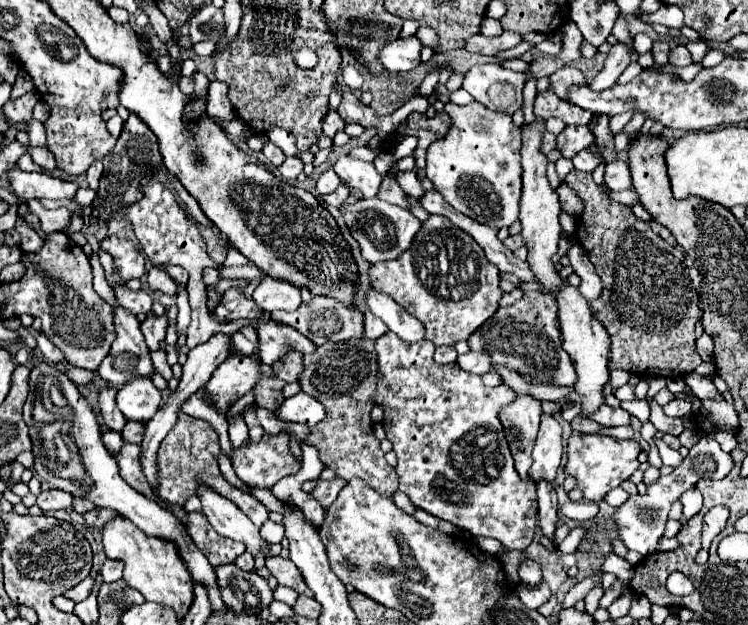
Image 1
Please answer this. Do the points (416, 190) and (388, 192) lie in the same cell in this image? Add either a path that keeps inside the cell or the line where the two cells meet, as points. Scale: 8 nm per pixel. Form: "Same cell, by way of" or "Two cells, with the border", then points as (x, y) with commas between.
Two cells, with the border (396, 177), (398, 183), (400, 184), (400, 187), (404, 189), (404, 191), (409, 195), (409, 198), (413, 201)

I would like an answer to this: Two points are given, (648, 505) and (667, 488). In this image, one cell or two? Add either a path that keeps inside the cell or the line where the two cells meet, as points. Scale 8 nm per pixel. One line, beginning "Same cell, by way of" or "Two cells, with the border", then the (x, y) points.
Same cell, by way of (659, 499)

